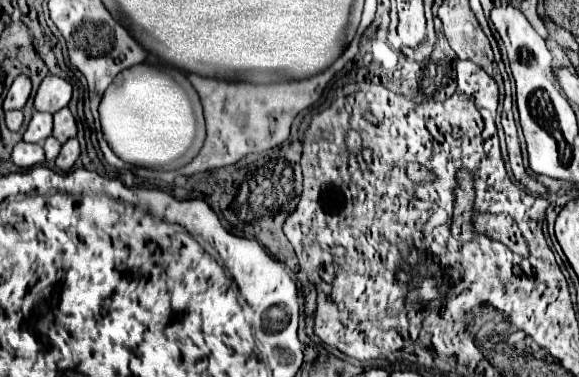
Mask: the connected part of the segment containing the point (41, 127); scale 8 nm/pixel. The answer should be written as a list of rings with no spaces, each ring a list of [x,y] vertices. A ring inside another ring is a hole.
[[[35,113],[25,135],[23,141],[25,143],[43,143],[45,137],[49,137],[53,131],[53,117],[49,113]]]

